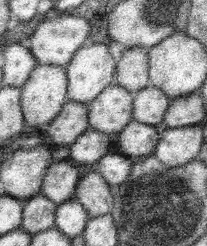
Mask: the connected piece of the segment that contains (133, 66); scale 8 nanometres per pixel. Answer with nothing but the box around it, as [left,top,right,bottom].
[115,48,149,92]

